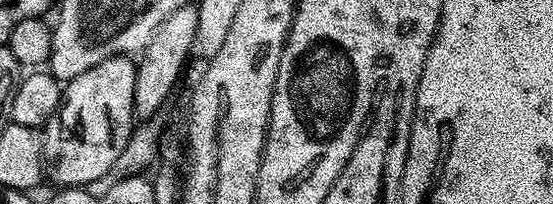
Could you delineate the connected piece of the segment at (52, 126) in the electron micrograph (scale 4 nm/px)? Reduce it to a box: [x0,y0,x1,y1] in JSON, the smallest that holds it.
[42,56,136,187]

